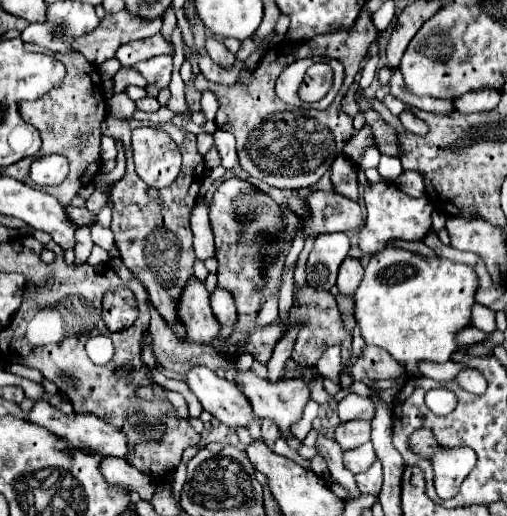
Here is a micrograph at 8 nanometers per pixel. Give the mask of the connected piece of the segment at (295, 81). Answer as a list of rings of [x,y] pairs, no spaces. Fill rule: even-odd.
[[[303,59],[303,61],[295,61],[291,63],[277,79],[277,95],[281,101],[289,103],[289,105],[295,105],[295,107],[301,107],[303,101],[299,99],[299,87],[303,83],[303,75],[305,71],[313,65],[311,59]]]

